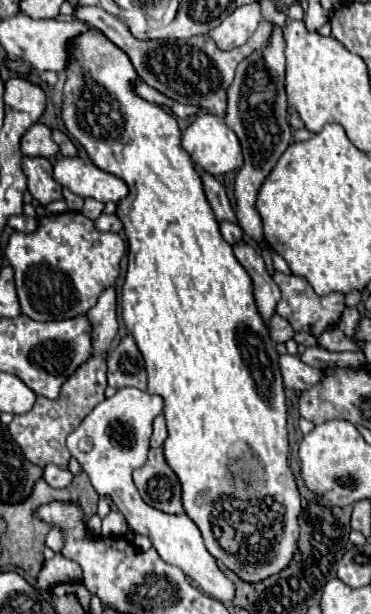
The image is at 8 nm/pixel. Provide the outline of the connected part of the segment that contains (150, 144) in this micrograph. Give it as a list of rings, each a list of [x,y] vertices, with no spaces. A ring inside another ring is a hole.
[[[88,31],[74,41],[66,75],[68,75],[68,79],[64,85],[64,107],[62,107],[62,119],[66,123],[66,129],[88,151],[90,159],[94,161],[96,167],[100,167],[106,173],[116,175],[130,189],[128,197],[118,203],[118,213],[116,213],[122,219],[124,231],[128,237],[128,273],[126,273],[126,283],[122,287],[122,317],[124,317],[126,329],[134,335],[136,345],[146,361],[150,395],[160,395],[164,399],[164,415],[166,415],[166,425],[168,425],[168,439],[164,441],[164,457],[166,457],[166,463],[170,465],[170,469],[180,479],[182,507],[184,507],[186,515],[200,529],[204,545],[210,551],[210,555],[214,555],[218,561],[222,561],[224,567],[234,571],[242,581],[260,583],[262,579],[268,579],[270,575],[284,571],[290,565],[290,559],[294,559],[294,551],[298,551],[298,515],[302,511],[302,503],[300,503],[300,491],[298,491],[296,479],[288,465],[288,449],[290,449],[288,427],[286,427],[288,413],[286,413],[282,375],[280,375],[280,367],[278,367],[278,353],[274,349],[274,341],[268,335],[266,323],[258,315],[254,295],[252,295],[252,281],[250,281],[246,269],[234,257],[232,247],[222,239],[222,235],[218,231],[218,221],[214,219],[214,213],[202,191],[202,179],[196,173],[190,155],[180,145],[182,135],[180,135],[176,117],[166,113],[158,105],[140,99],[132,91],[130,81],[136,77],[136,71],[134,71],[130,59],[126,57],[126,53],[120,51],[100,31]]]

